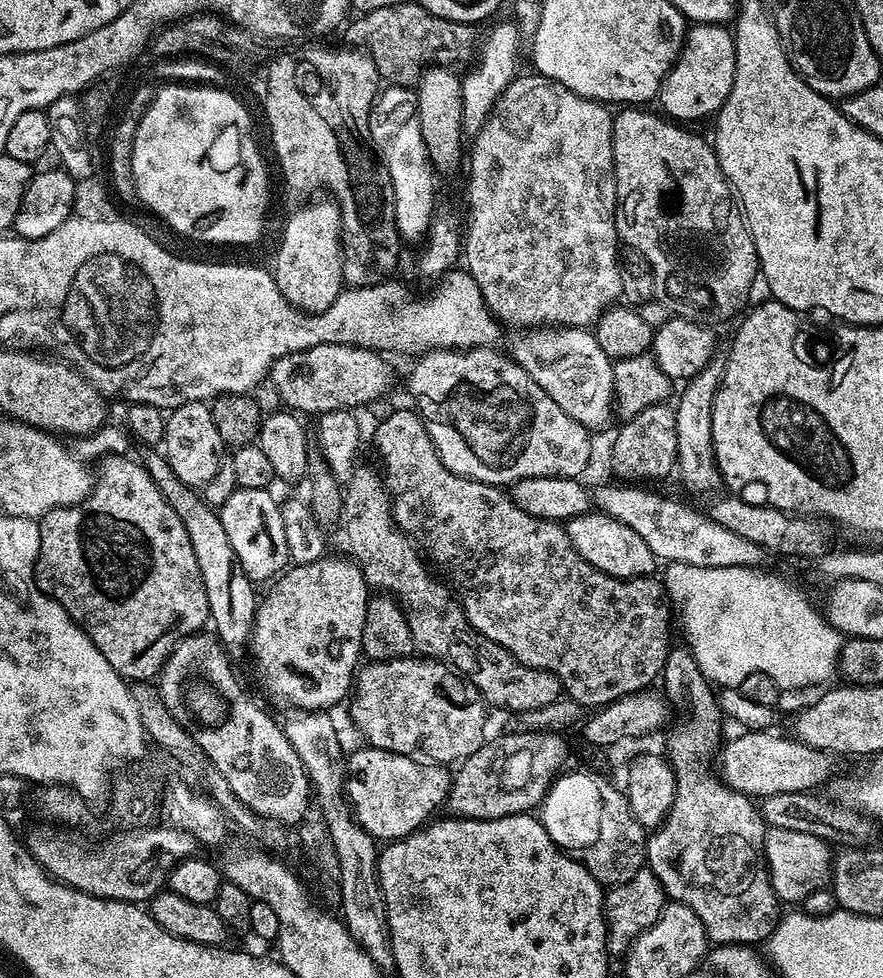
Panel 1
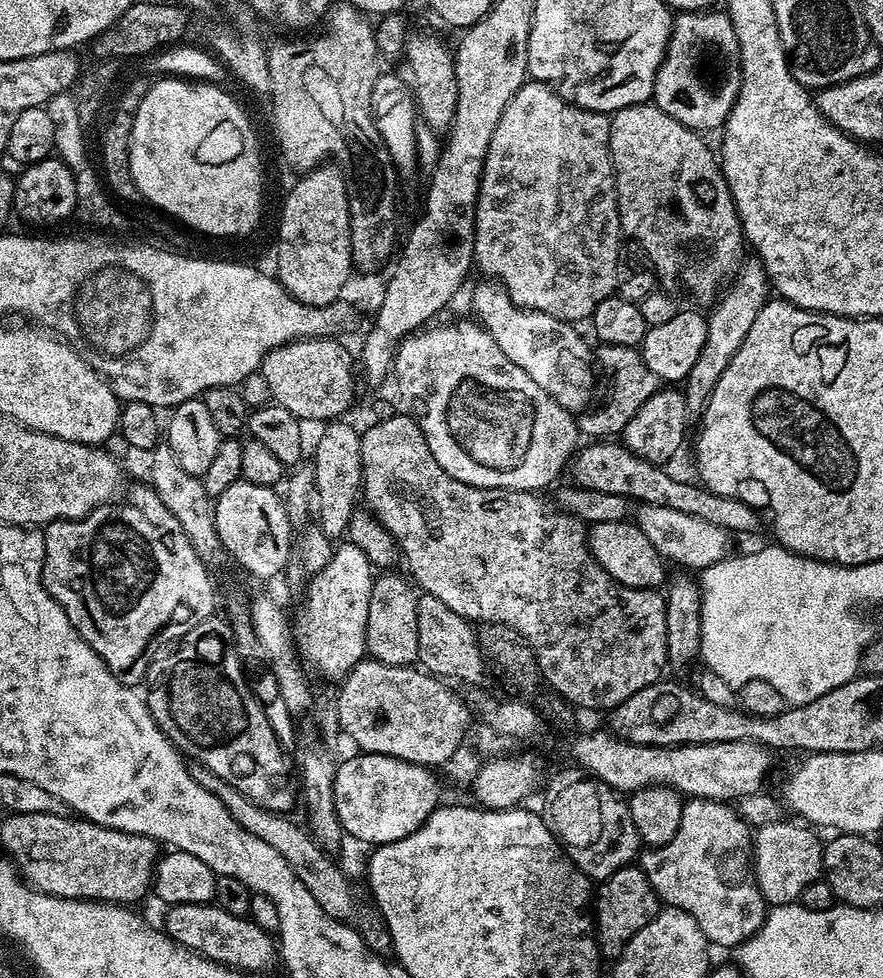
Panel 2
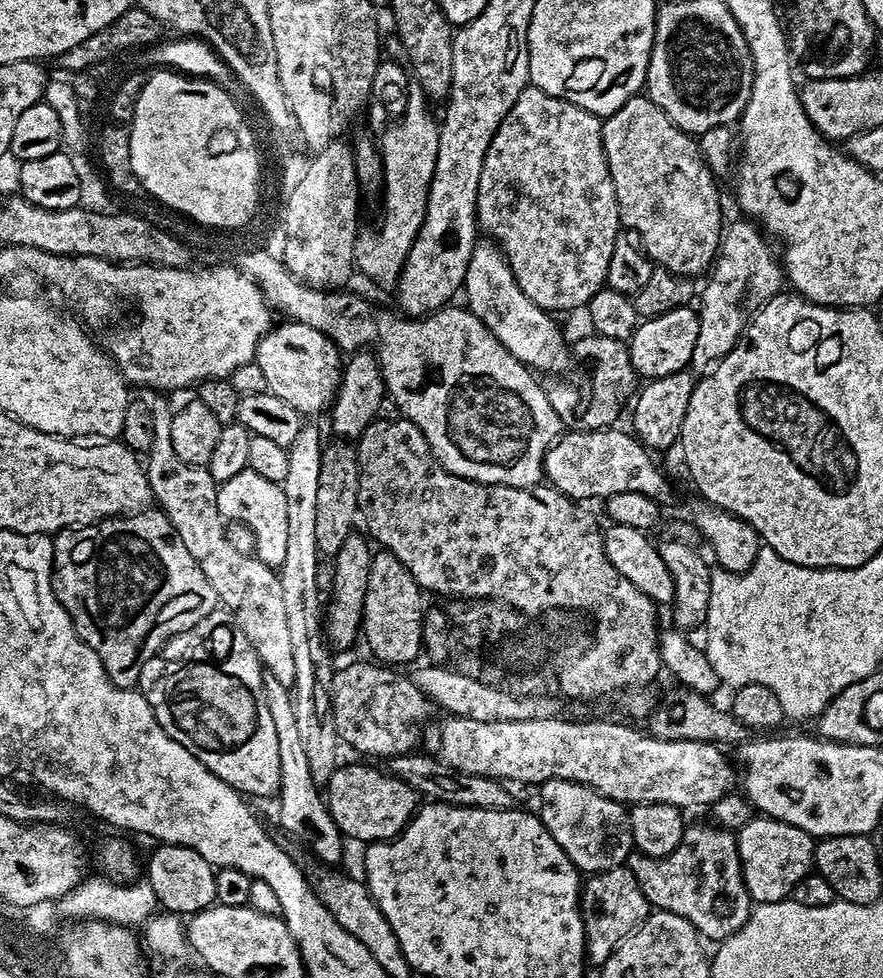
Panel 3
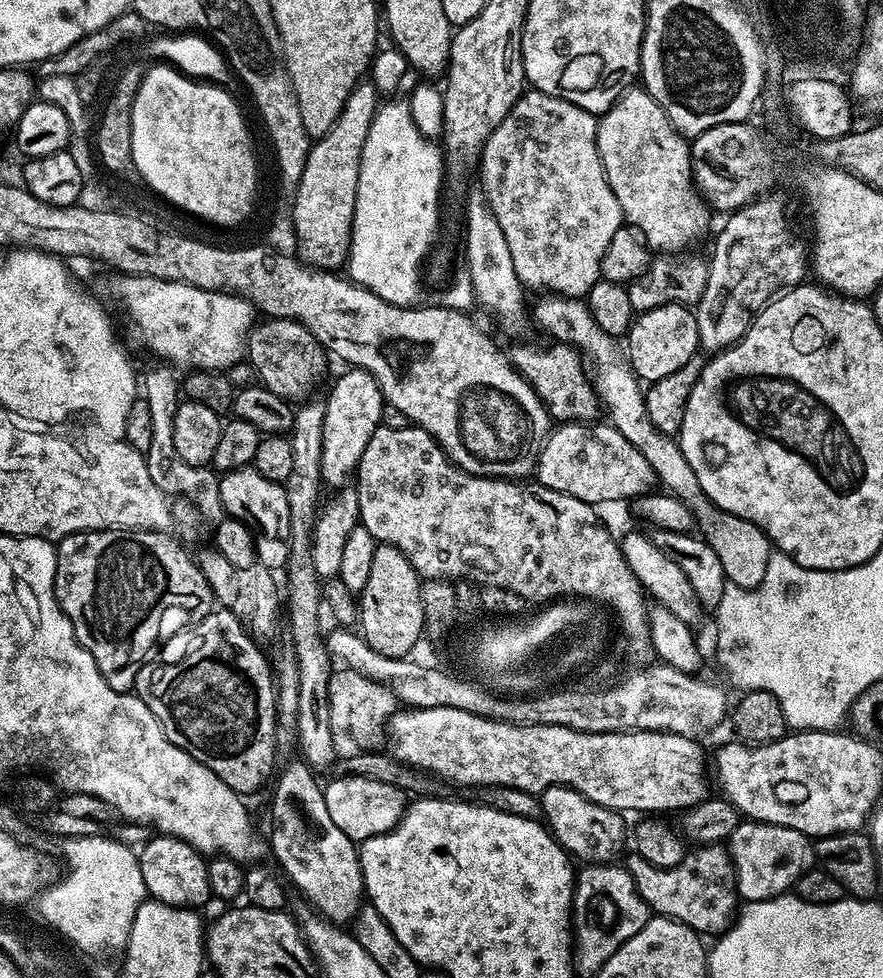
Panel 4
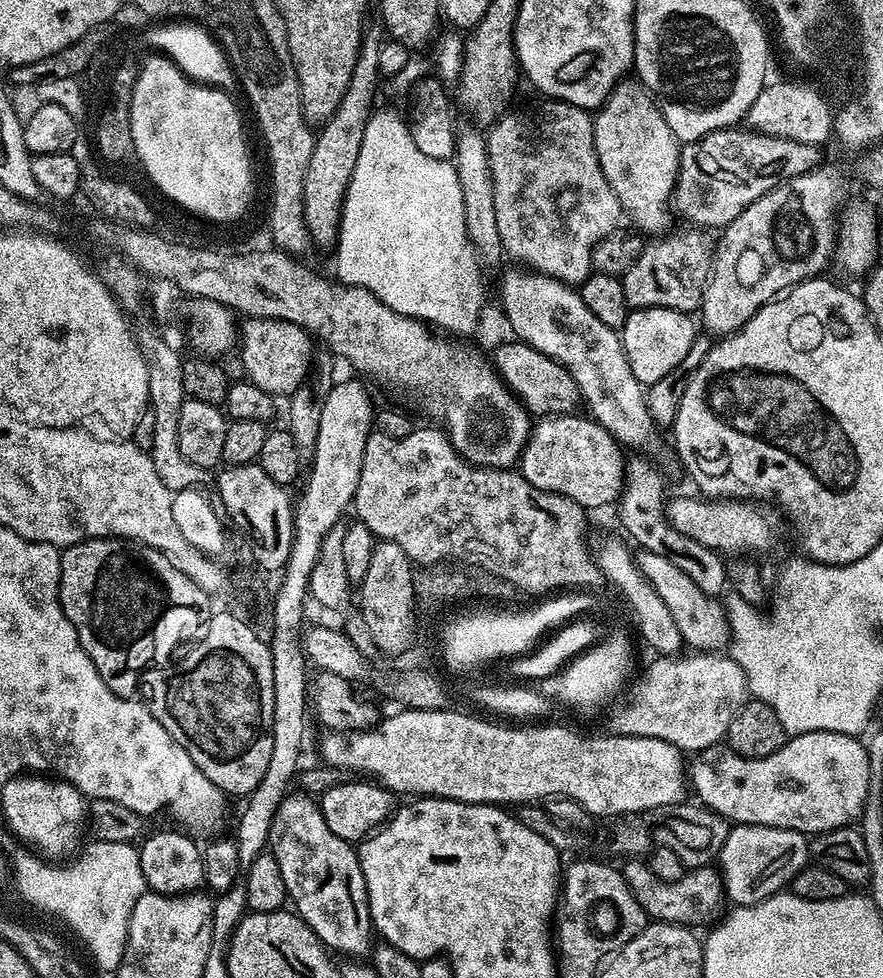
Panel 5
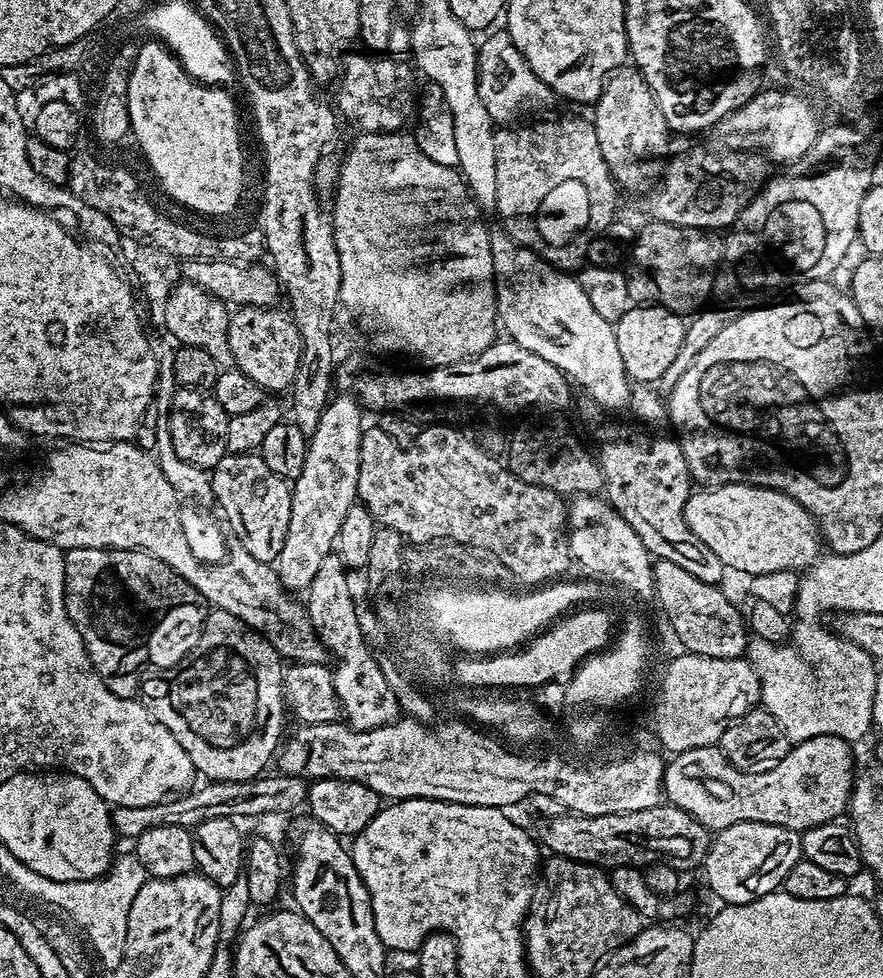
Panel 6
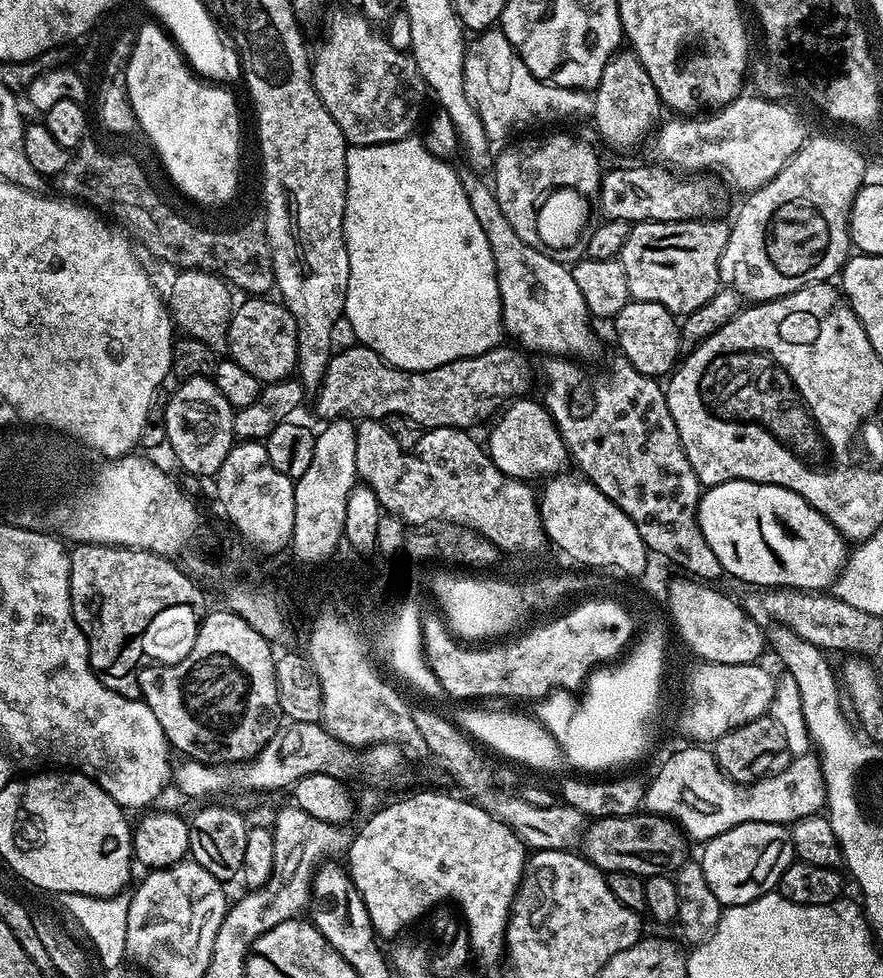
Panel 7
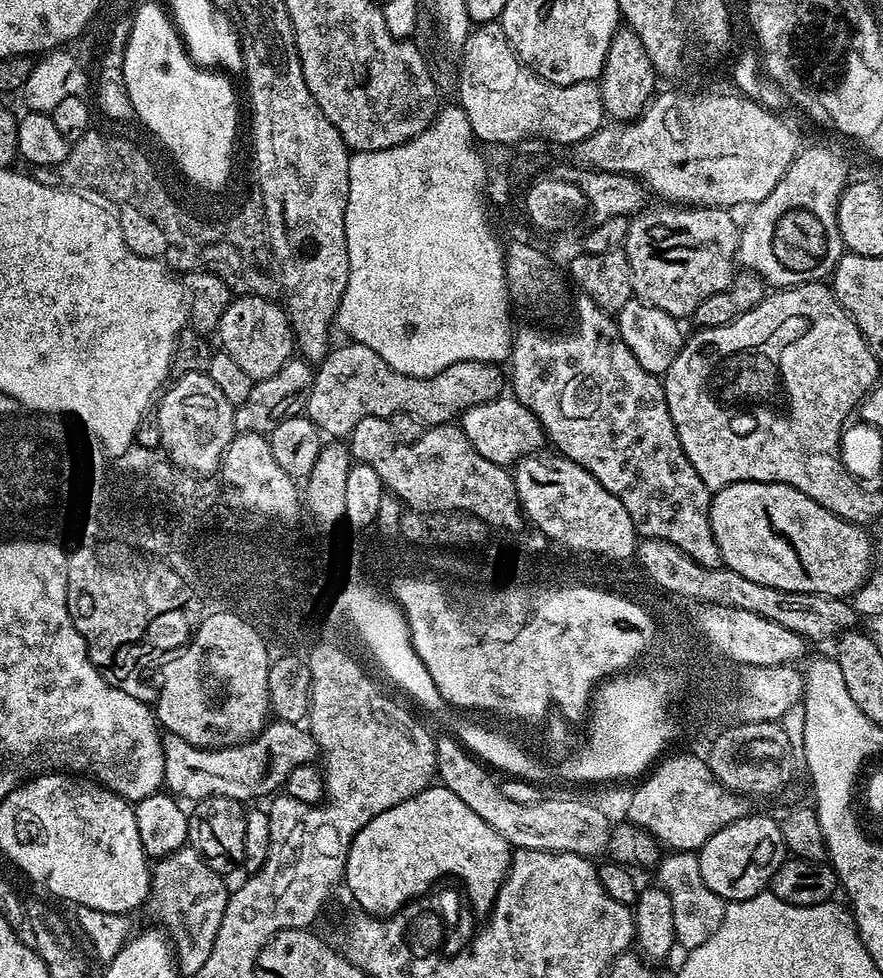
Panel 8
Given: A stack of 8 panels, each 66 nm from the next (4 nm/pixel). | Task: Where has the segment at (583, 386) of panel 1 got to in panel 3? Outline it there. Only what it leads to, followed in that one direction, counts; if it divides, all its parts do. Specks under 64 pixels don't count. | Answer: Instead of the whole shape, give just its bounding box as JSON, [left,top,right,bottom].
[462,242,570,373]

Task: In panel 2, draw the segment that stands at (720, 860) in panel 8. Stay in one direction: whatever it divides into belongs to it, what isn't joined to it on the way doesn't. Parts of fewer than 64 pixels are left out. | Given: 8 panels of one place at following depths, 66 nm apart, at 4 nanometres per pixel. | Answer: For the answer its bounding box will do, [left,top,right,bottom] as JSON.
[752,823,824,906]

